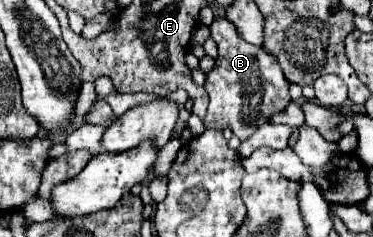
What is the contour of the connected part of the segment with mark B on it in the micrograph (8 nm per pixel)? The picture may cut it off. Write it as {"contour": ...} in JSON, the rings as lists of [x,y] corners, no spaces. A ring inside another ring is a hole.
{"contour":[[[216,17],[210,25],[210,37],[218,45],[218,59],[214,69],[206,75],[204,89],[208,91],[210,105],[204,117],[206,129],[226,129],[232,127],[234,135],[240,141],[246,141],[258,125],[266,123],[272,113],[282,111],[290,101],[288,81],[284,79],[282,67],[276,63],[276,57],[256,47],[244,39],[240,39],[236,25],[230,23],[226,17]],[[244,105],[246,105],[246,119],[244,119]]]}

